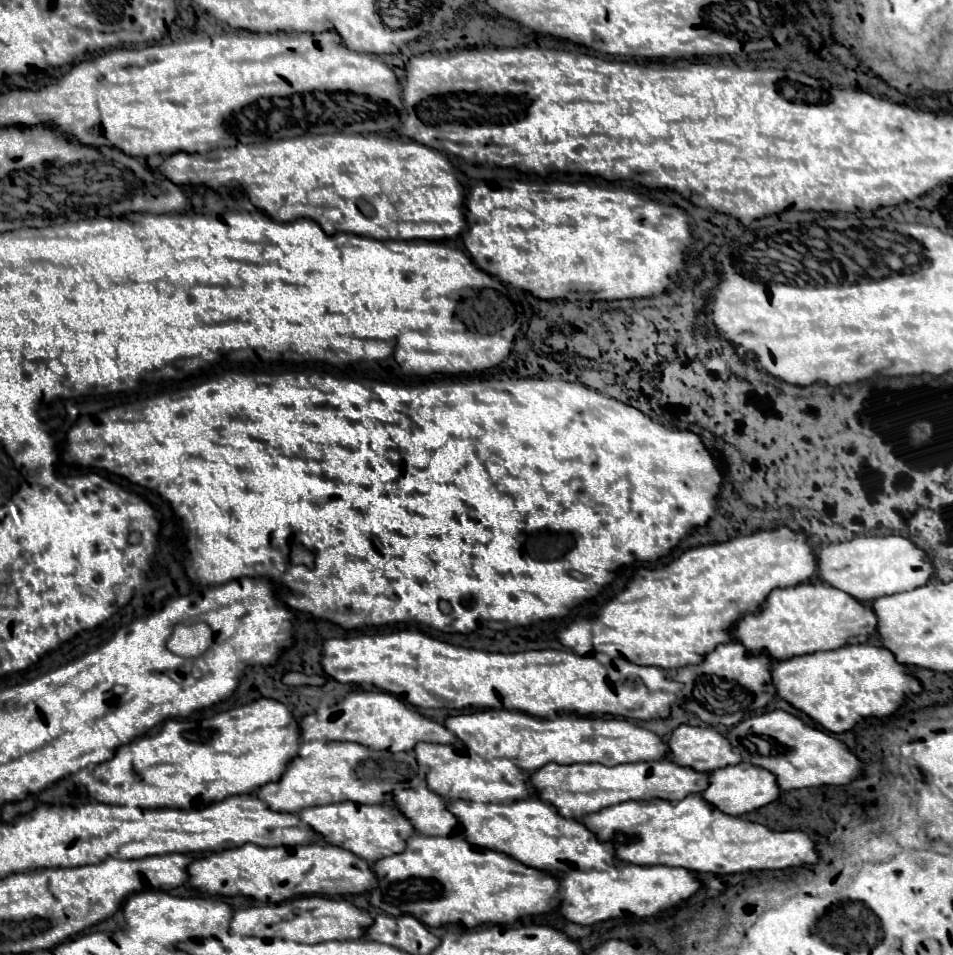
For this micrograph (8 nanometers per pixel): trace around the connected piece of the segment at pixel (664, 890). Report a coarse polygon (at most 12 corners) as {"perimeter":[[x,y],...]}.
{"perimeter":[[620,864],[562,874],[560,914],[588,926],[656,916],[702,882],[686,868]]}

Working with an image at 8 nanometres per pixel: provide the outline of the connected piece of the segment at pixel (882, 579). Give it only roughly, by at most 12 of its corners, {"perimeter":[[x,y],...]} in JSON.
{"perimeter":[[904,536],[818,548],[814,580],[862,602],[926,586],[934,566]]}

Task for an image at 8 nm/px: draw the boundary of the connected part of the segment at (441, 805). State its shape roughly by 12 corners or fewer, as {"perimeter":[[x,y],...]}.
{"perimeter":[[426,786],[396,790],[398,804],[420,834],[462,830],[446,798]]}

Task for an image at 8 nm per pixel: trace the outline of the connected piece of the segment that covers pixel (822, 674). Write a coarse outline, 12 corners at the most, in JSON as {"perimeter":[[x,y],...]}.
{"perimeter":[[874,642],[782,660],[780,698],[834,734],[922,692]]}

